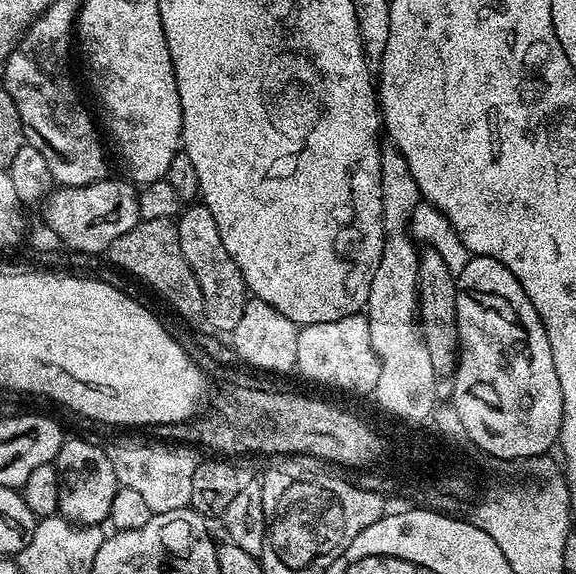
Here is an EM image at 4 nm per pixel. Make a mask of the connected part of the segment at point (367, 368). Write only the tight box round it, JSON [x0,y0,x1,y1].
[297,315,382,394]

